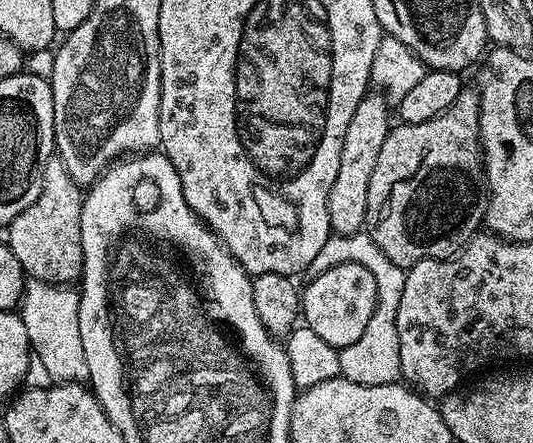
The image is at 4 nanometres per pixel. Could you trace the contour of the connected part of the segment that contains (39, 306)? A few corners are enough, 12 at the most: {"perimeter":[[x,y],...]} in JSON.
{"perimeter":[[30,282],[19,314],[53,383],[88,380],[72,286]]}

